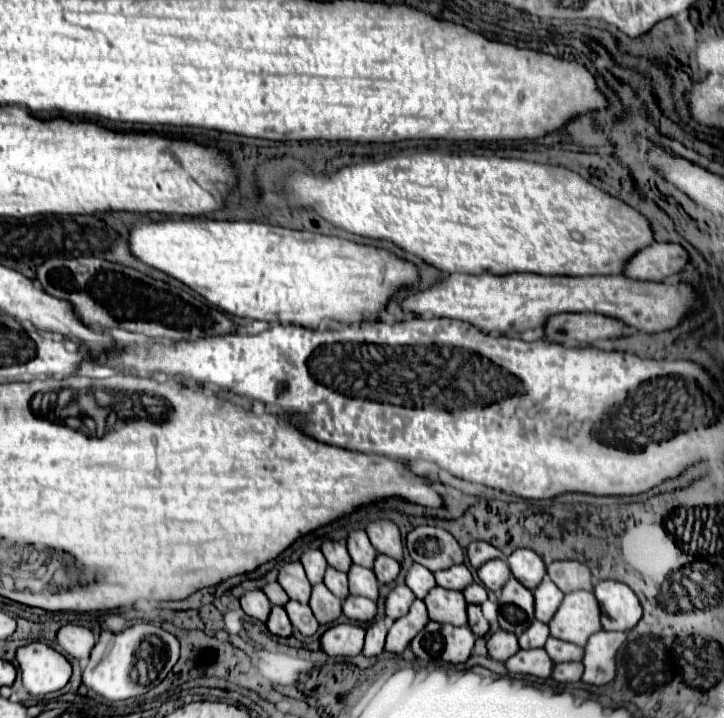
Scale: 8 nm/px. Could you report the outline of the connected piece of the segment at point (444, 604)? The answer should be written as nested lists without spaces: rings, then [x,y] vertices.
[[[433,587],[423,601],[427,605],[427,613],[429,613],[431,621],[467,625],[467,613],[465,613],[467,603],[465,603],[461,591]]]

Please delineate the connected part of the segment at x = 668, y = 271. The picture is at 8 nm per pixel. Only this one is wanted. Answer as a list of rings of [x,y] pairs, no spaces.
[[[651,243],[637,251],[627,265],[623,275],[635,281],[661,281],[663,277],[679,273],[687,265],[687,251],[675,243]]]

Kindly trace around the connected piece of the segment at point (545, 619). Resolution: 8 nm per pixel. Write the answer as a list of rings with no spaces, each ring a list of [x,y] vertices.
[[[545,575],[543,581],[533,589],[533,597],[535,597],[535,617],[541,623],[549,623],[549,619],[561,605],[563,591],[549,579],[549,575]]]

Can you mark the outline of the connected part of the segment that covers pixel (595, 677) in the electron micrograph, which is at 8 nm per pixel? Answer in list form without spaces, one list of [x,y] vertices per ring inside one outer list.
[[[597,631],[589,637],[583,655],[583,683],[605,685],[615,677],[615,653],[625,641],[625,637],[625,633],[617,631]]]

